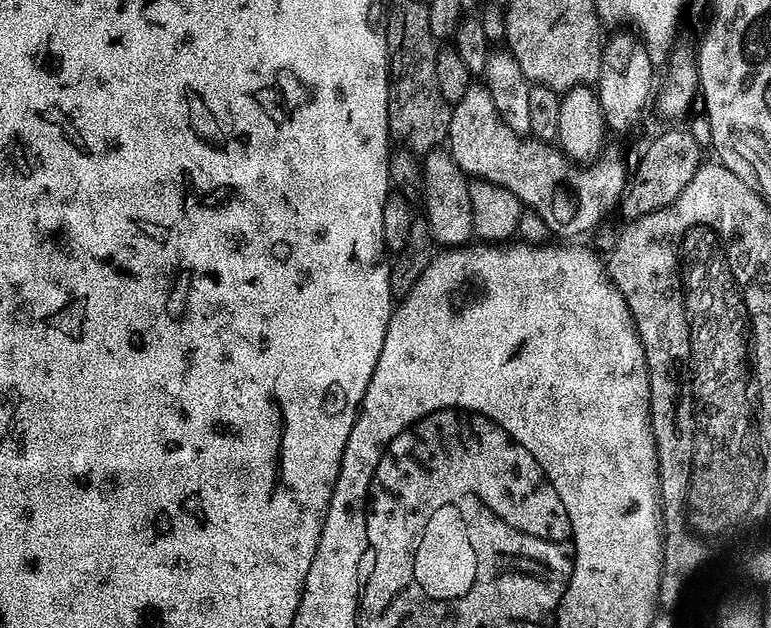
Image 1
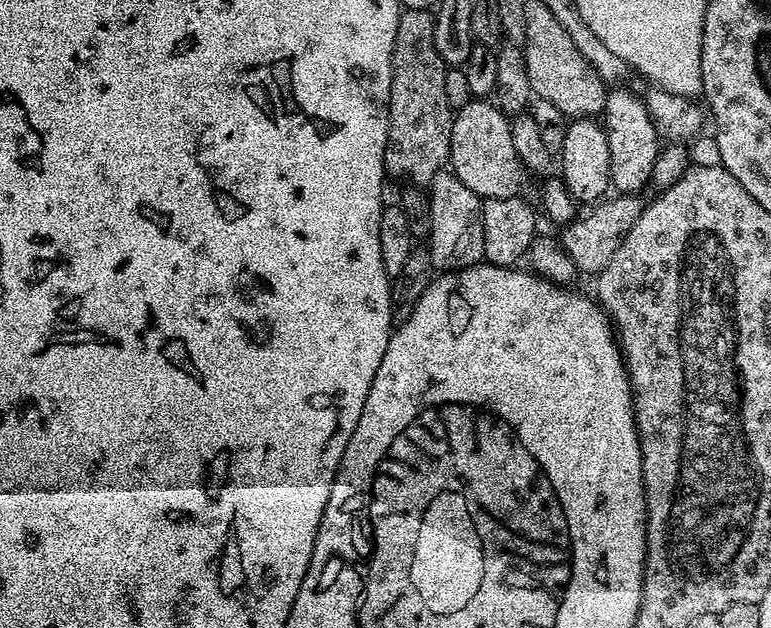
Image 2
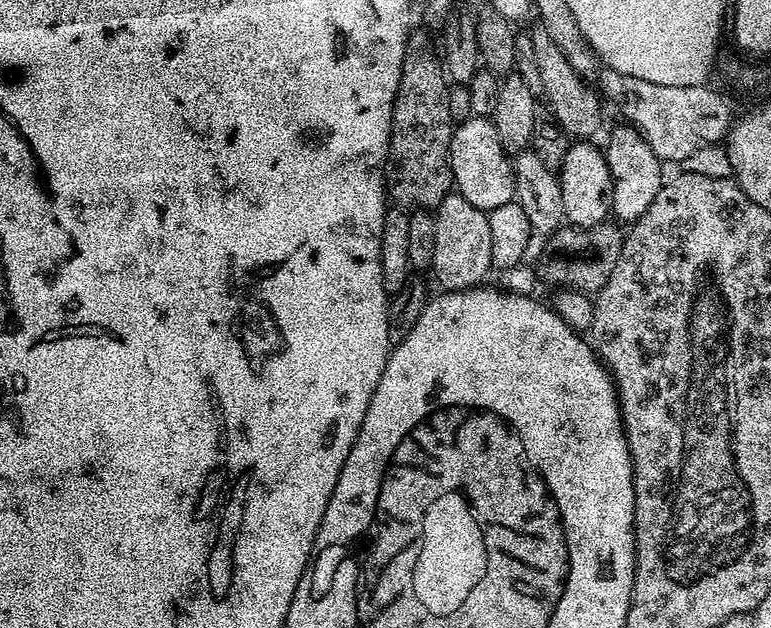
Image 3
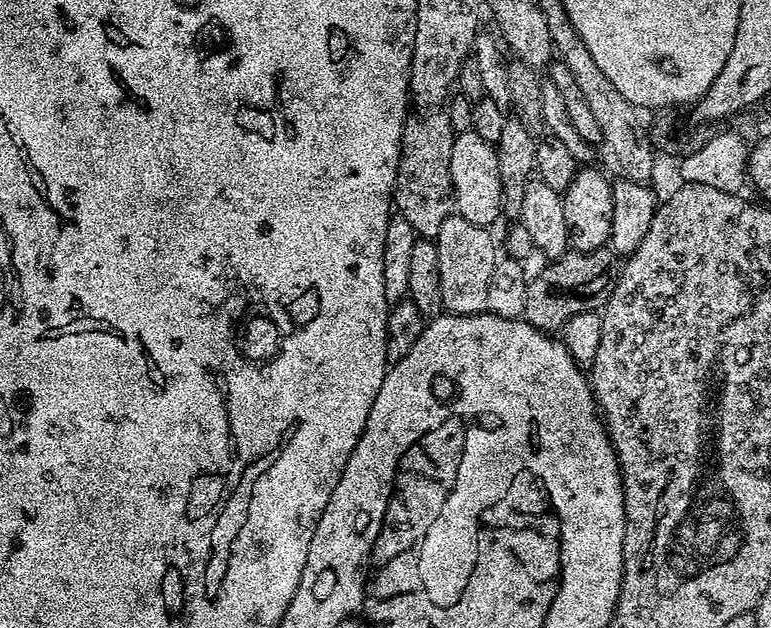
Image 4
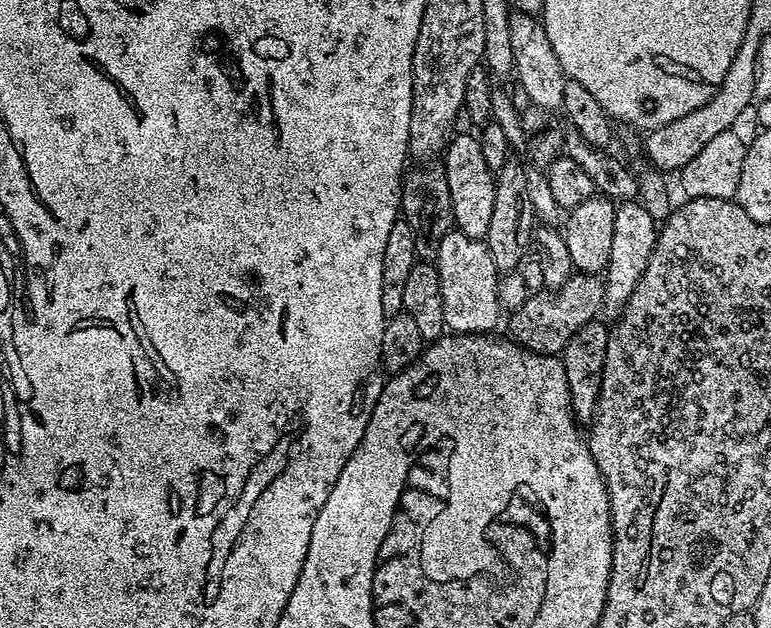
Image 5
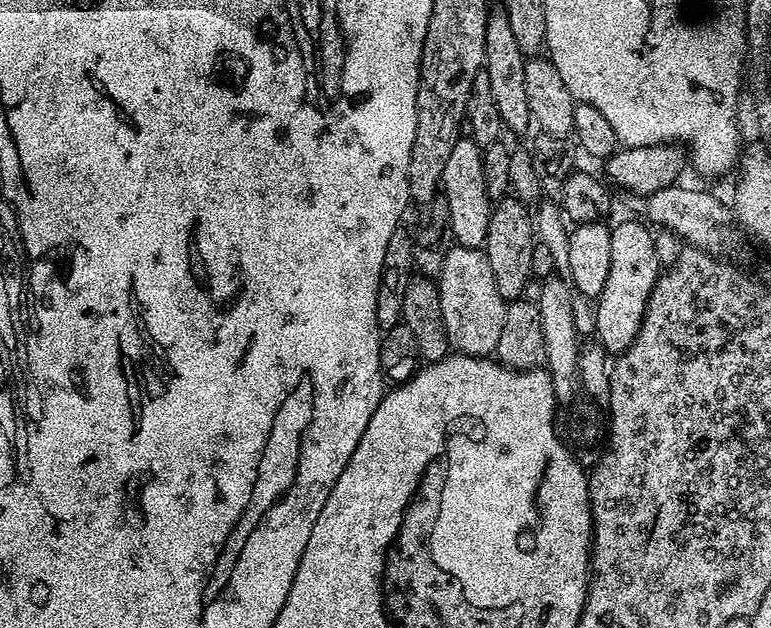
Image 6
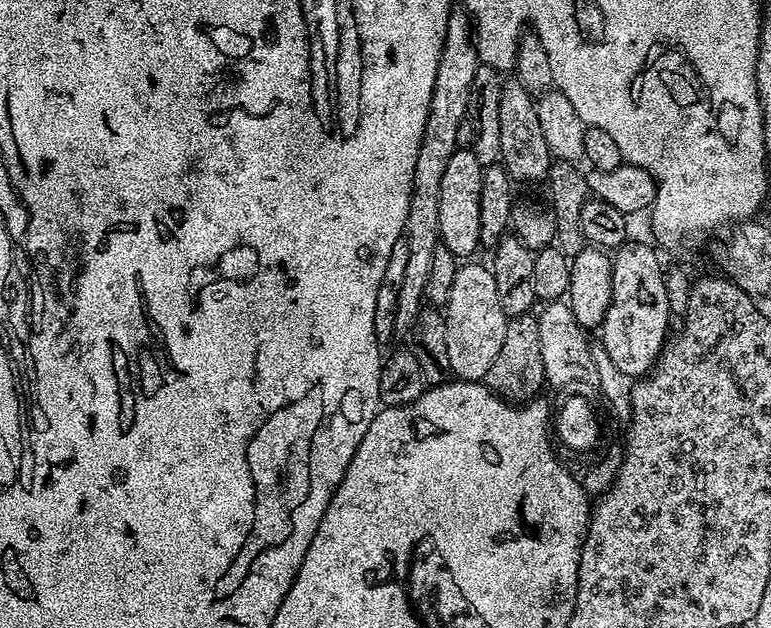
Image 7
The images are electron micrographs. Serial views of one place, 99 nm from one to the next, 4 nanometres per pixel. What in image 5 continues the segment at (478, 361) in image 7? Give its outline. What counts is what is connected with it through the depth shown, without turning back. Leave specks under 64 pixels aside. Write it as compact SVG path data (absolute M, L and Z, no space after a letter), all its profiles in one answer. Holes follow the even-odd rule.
M458 231L447 232L438 244L435 258L438 278L442 282L442 314L444 326L449 333L474 336L492 334L497 331L496 323L500 320L500 280L501 277L494 266L494 258L490 258L490 250L484 240L475 240Z

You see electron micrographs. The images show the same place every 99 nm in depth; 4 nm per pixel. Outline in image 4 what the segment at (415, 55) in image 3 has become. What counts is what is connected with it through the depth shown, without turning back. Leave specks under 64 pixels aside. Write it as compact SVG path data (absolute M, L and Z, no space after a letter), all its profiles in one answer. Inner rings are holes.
M424 110L416 115L420 116L409 115L404 122L400 161L396 167L394 208L414 226L417 237L434 238L438 230L442 230L442 222L454 212L450 150L454 150L457 133L452 131L447 111Z

